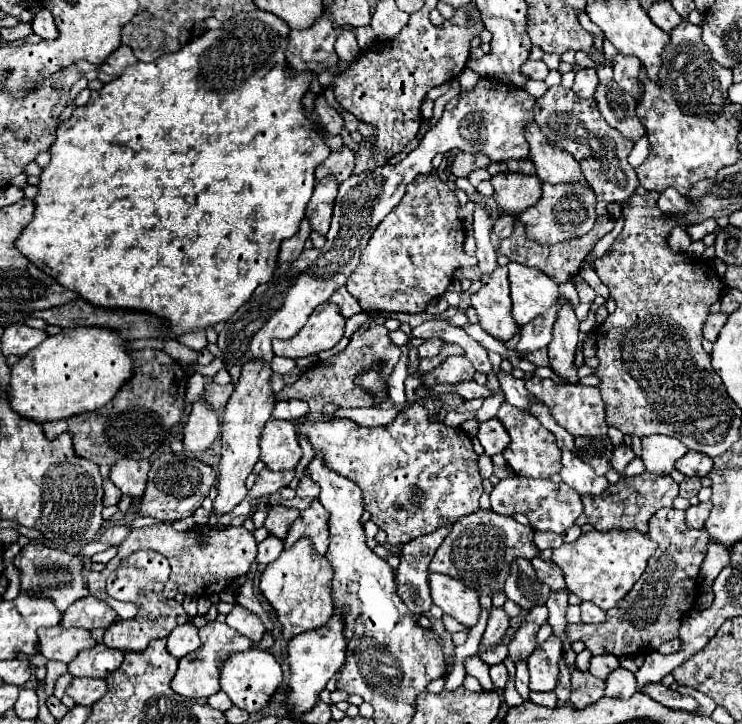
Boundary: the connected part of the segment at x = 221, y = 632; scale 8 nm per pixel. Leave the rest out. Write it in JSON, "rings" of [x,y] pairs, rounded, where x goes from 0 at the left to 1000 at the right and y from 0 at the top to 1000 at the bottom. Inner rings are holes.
{"rings":[[[287,858],[282,863],[276,863],[271,872],[268,872],[268,880],[271,880],[271,894],[247,907],[241,913],[241,924],[230,941],[230,949],[247,960],[247,963],[255,963],[255,965],[268,965],[268,963],[282,963],[287,957],[292,957],[298,952],[295,946],[295,924],[301,919],[301,913],[306,907],[311,907],[314,902],[322,902],[322,899],[333,899],[338,896],[338,883],[333,883],[330,877],[325,877],[322,872],[311,869],[306,860],[295,860],[295,858]]]}

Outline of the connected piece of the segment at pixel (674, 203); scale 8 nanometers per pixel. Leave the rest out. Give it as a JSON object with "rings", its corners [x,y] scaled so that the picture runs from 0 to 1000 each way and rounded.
{"rings":[[[907,258],[904,261],[896,261],[888,269],[885,283],[888,283],[888,289],[894,289],[894,294],[912,294],[912,291],[931,289],[931,280],[923,272],[918,272]]]}

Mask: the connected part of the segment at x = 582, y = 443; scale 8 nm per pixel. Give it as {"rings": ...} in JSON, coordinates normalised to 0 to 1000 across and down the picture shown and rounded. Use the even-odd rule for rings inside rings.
{"rings":[[[818,601],[815,604],[778,604],[775,620],[778,620],[783,637],[796,642],[802,648],[802,653],[815,656],[821,651],[826,615]]]}

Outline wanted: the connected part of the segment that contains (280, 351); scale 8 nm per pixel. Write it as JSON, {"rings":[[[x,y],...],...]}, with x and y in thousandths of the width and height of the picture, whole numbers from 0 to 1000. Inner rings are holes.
{"rings":[[[435,419],[425,432],[419,432],[414,449],[392,468],[371,468],[368,488],[389,496],[403,496],[414,490],[427,490],[438,482],[451,479],[462,465],[465,438],[451,419]]]}

